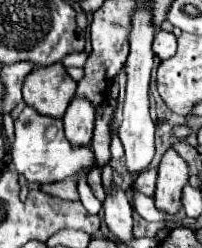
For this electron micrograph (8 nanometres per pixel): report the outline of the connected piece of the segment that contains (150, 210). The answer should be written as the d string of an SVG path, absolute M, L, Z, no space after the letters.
M133 182L131 189L134 194L133 207L137 210L139 216L143 216L143 218L149 220L149 222L167 222L167 216L169 216L169 214L165 214L163 210L157 210L157 206L155 206L155 202L153 202L151 196L145 196L145 194L139 192Z

